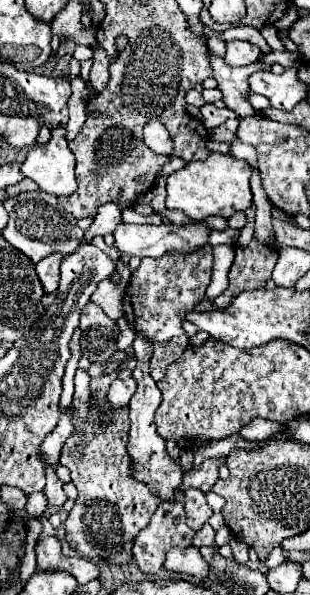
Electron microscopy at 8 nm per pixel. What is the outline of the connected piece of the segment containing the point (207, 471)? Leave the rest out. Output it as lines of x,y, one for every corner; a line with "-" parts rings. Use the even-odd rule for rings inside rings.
212,457
212,459
206,459
202,465
198,465
194,471
186,473
184,475
184,481
180,485
180,491
184,487
196,487
200,491
210,491
212,485
218,481
218,469
220,465
226,463
226,457

